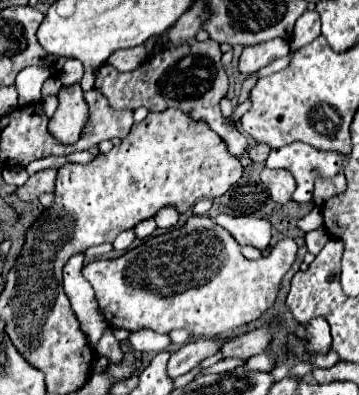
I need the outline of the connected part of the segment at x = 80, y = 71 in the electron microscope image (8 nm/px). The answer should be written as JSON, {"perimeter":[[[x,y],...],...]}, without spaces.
{"perimeter":[[[68,59],[59,74],[59,79],[63,86],[70,86],[74,83],[80,83],[84,74],[84,67],[81,61],[77,59]]]}

